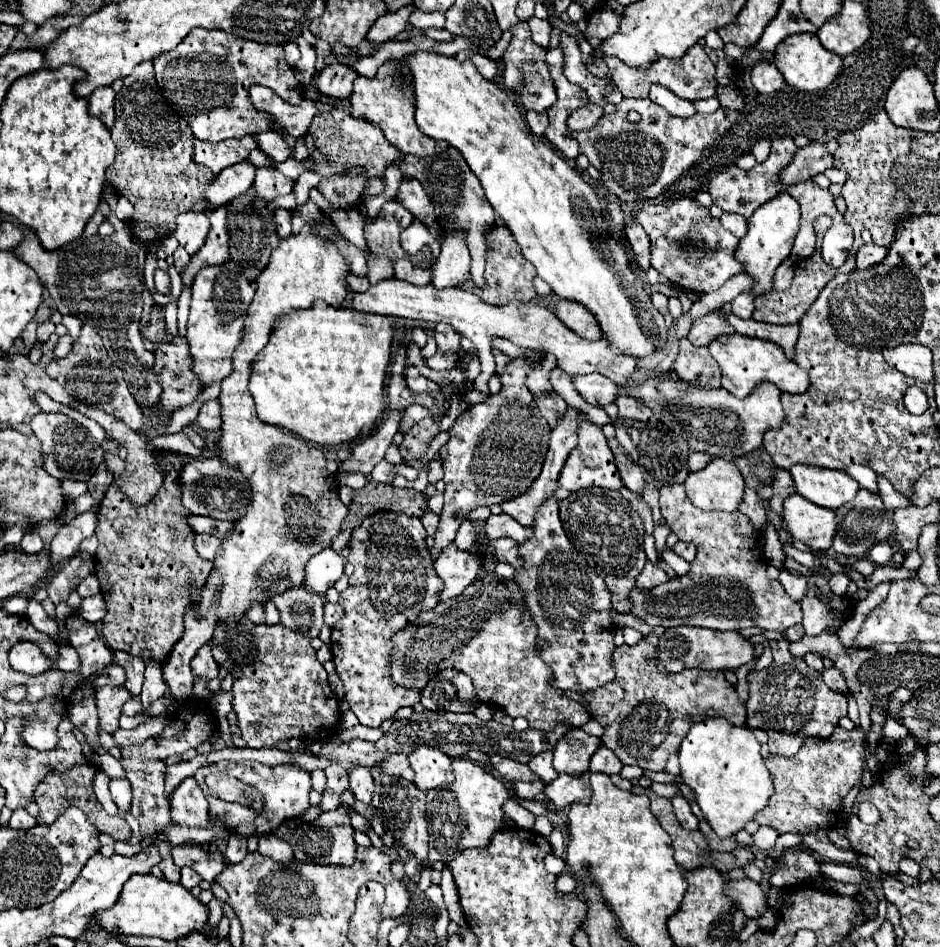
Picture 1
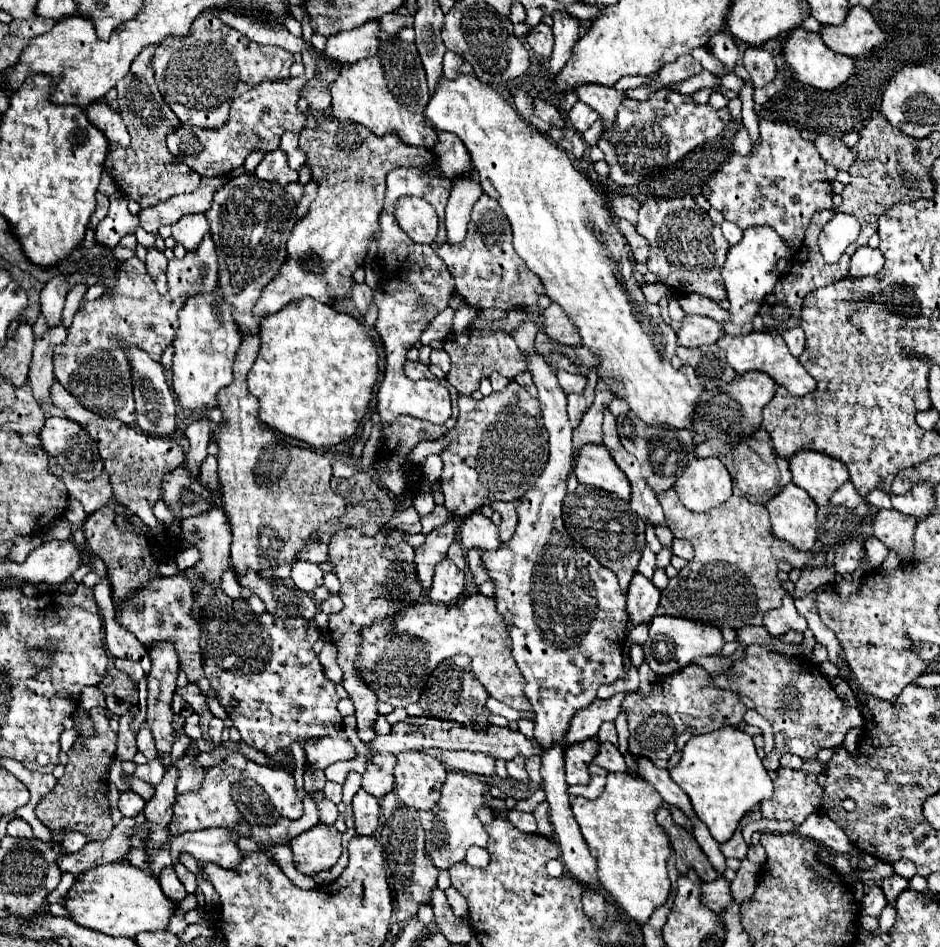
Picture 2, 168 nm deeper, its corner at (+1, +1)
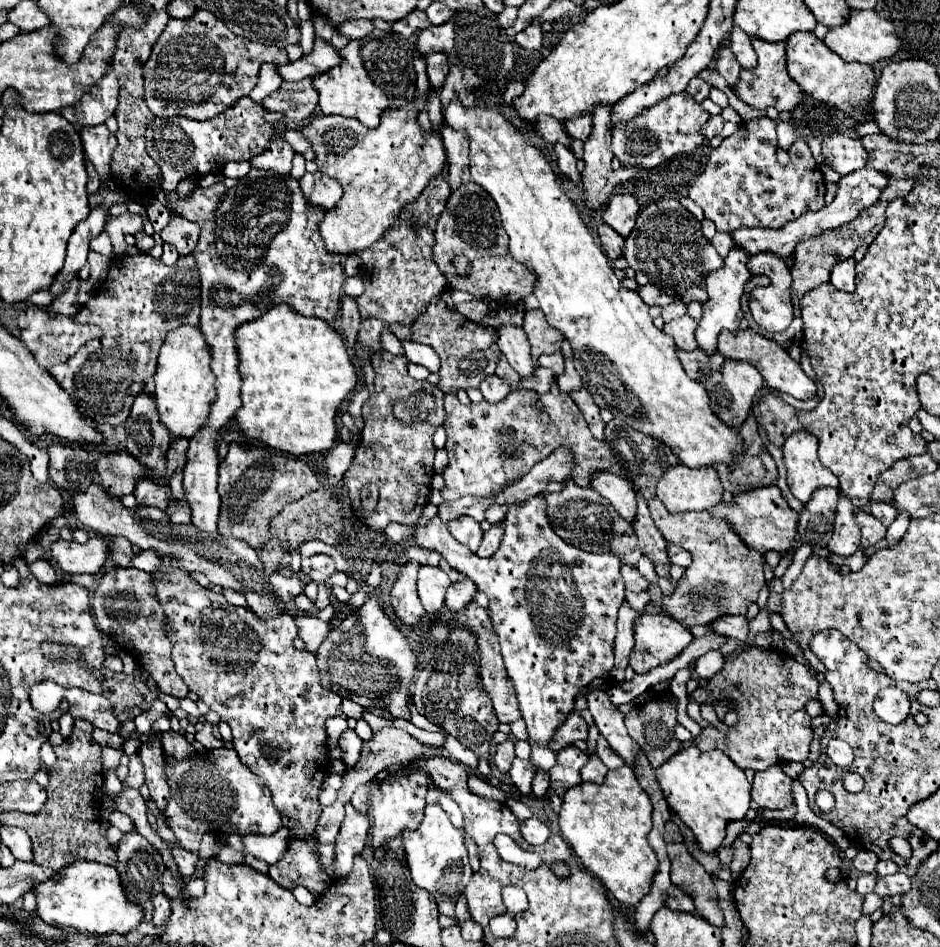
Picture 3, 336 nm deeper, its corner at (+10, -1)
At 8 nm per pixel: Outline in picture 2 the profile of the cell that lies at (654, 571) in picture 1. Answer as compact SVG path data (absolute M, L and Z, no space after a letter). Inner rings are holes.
M637 572L627 590L627 614L633 620L633 624L641 622L649 624L655 616L657 604L659 604L659 588L649 578Z

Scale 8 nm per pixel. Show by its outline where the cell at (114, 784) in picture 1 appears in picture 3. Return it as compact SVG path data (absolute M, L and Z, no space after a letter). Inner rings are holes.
M118 810L110 816L110 824L112 824L112 826L116 826L116 828L118 828L120 832L124 832L124 834L126 834L126 832L134 832L134 830L136 830L136 828L134 828L134 824L130 822L130 818L126 818L126 816L124 816L122 812L118 812Z

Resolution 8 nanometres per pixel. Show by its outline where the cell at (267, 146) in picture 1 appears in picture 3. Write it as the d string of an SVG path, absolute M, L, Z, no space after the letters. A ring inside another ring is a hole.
M287 130L282 138L292 144L295 153L304 154L305 160L314 160L314 150L308 142L304 142L304 136L297 130Z

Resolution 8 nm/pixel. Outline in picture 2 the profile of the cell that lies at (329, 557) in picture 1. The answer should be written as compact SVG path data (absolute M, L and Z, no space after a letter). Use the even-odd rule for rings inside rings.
M297 560L291 568L291 580L299 590L313 592L317 586L323 586L323 570L319 564Z

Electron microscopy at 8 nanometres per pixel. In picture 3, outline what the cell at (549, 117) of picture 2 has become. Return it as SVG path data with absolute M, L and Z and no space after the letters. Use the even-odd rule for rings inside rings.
M542 116L538 120L538 130L542 132L542 138L552 146L554 144L564 144L564 146L570 148L570 144L572 144L570 136L564 130L564 124L560 120L552 118L552 116Z

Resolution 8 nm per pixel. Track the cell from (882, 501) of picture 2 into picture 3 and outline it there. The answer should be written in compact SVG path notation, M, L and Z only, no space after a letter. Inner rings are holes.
M874 502L874 504L870 504L870 512L882 522L882 524L886 524L886 526L890 526L894 520L896 520L896 510L894 510L894 506L892 504L886 504L886 502Z

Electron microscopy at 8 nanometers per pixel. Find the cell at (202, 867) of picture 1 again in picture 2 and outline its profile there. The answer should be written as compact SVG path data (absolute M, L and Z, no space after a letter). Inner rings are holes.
M223 828L185 832L183 836L169 834L167 842L169 842L169 854L173 862L179 862L181 854L191 854L201 868L209 862L221 868L235 868L243 858L243 854L237 848L237 842L233 842L227 836L227 830Z

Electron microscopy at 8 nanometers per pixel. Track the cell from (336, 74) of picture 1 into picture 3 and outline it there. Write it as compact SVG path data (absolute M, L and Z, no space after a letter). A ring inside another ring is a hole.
M312 78L300 82L282 82L280 88L266 96L260 106L266 112L280 112L292 122L308 120L318 106L318 92L312 88Z

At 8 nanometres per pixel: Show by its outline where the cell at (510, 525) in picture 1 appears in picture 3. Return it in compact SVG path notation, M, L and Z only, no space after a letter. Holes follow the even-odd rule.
M460 516L460 518L452 520L452 522L448 522L448 528L450 528L452 536L458 542L462 542L464 546L468 546L472 552L478 550L480 540L482 540L482 530L480 530L480 524L474 518Z

